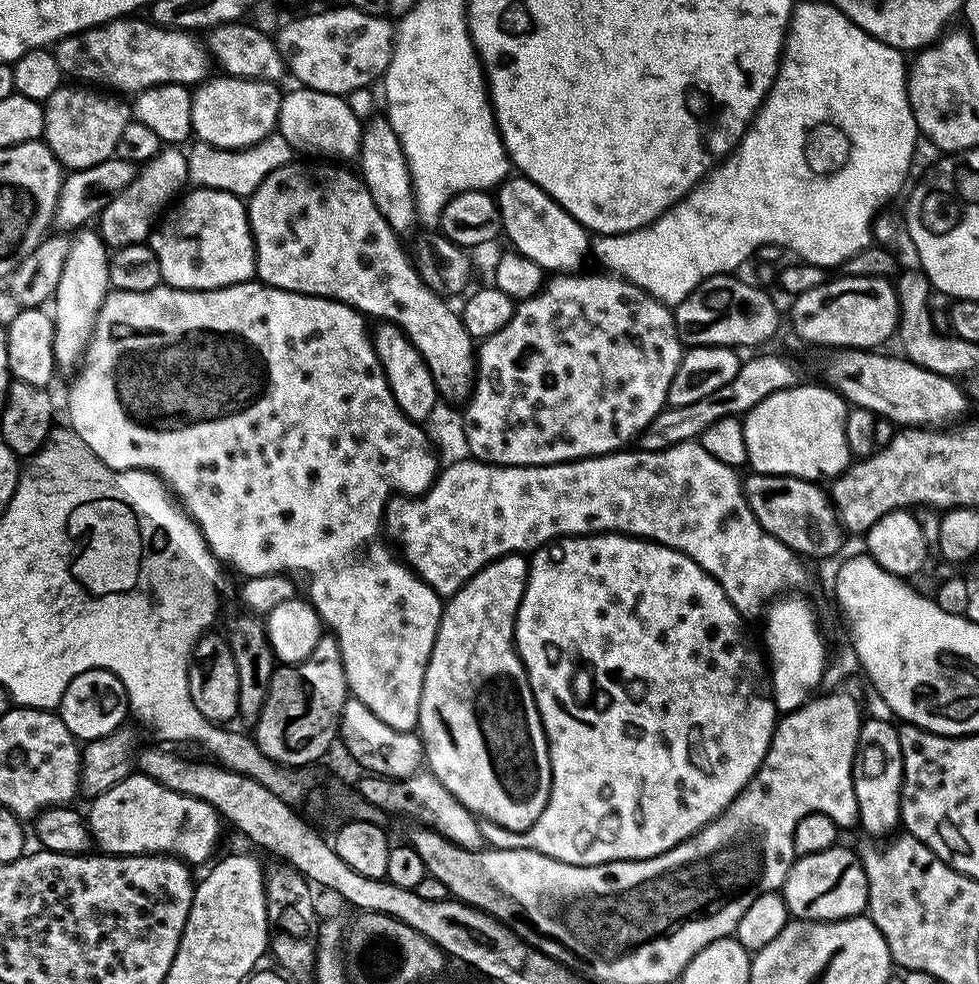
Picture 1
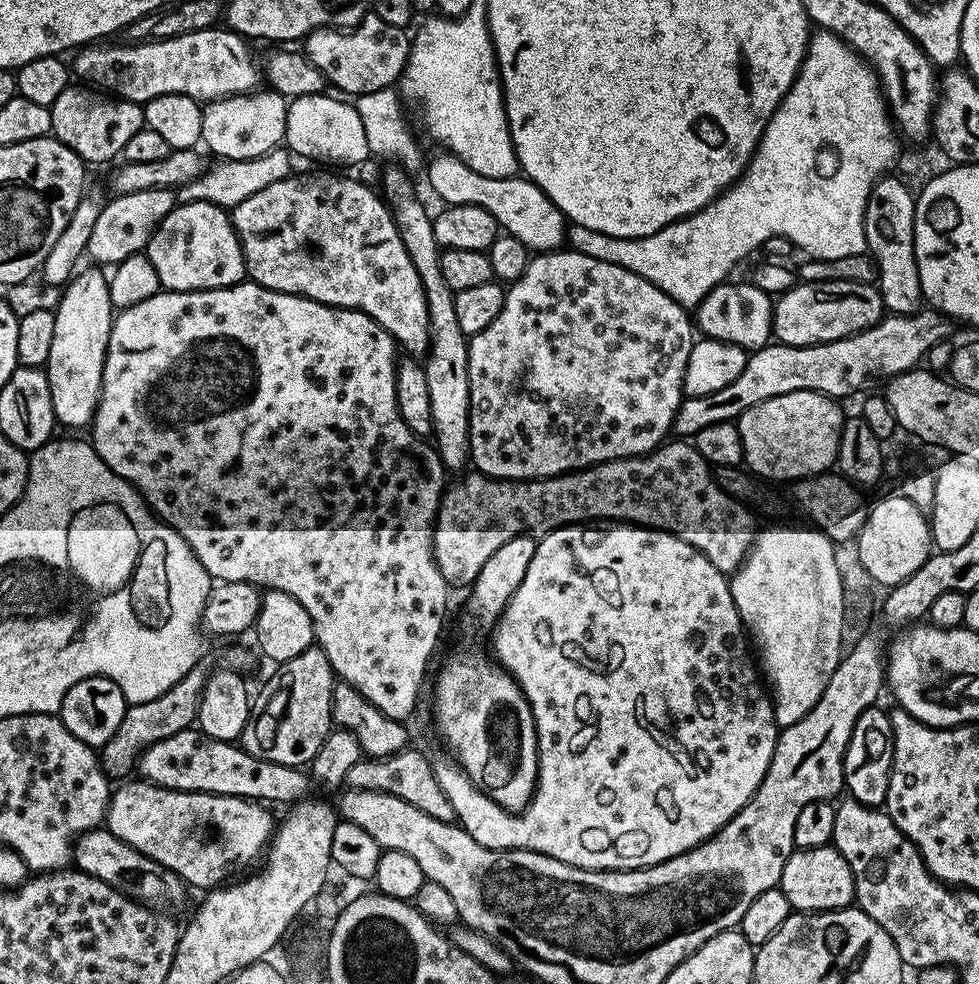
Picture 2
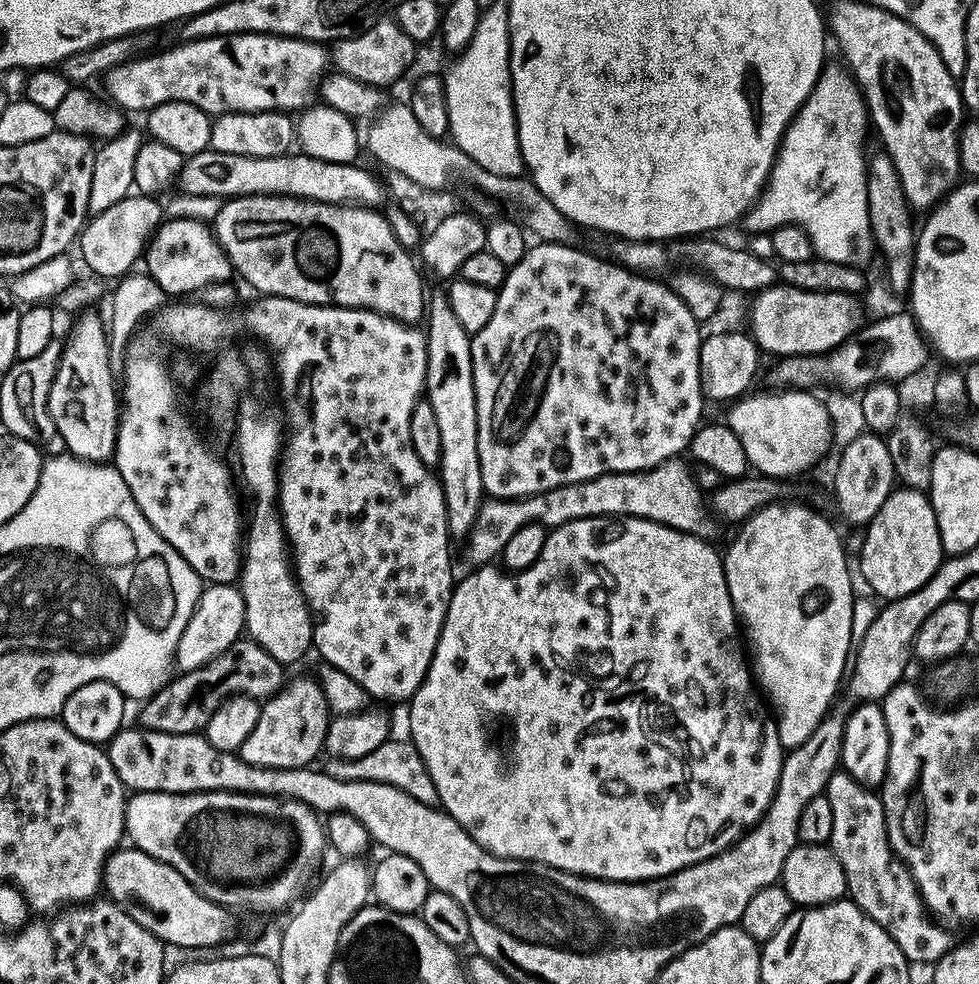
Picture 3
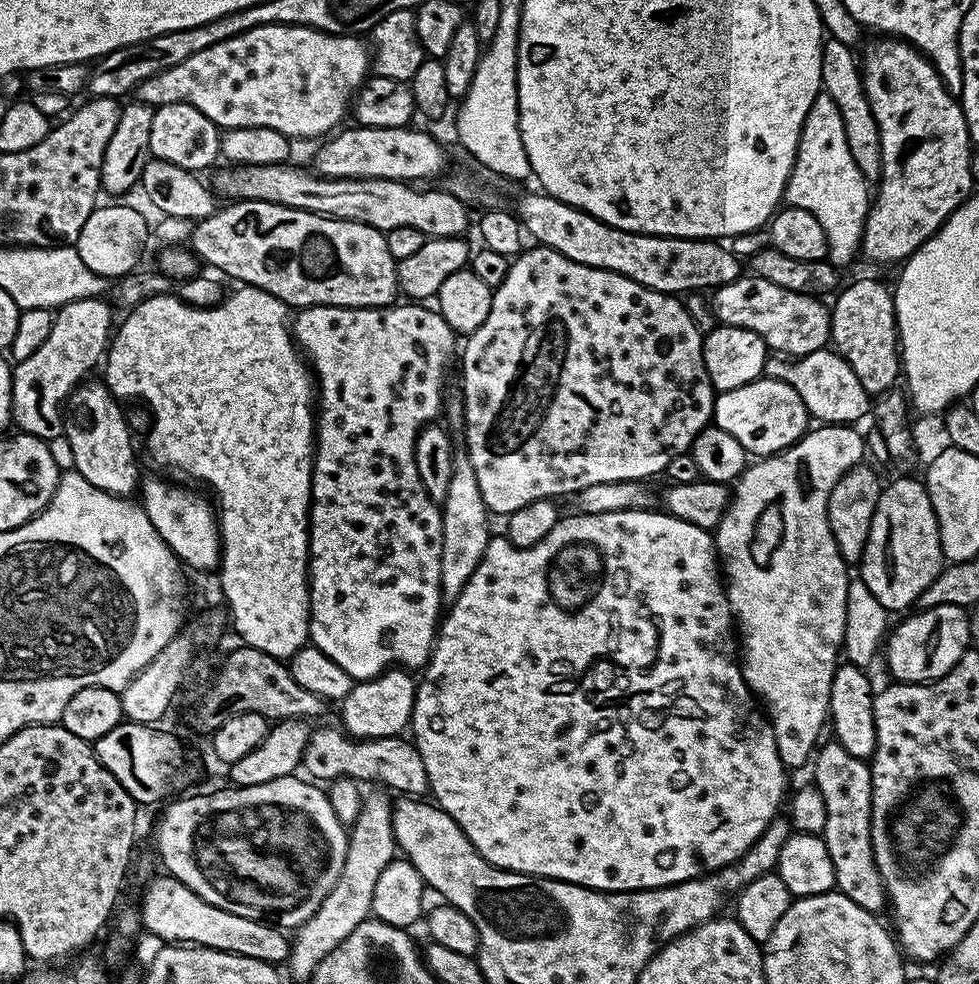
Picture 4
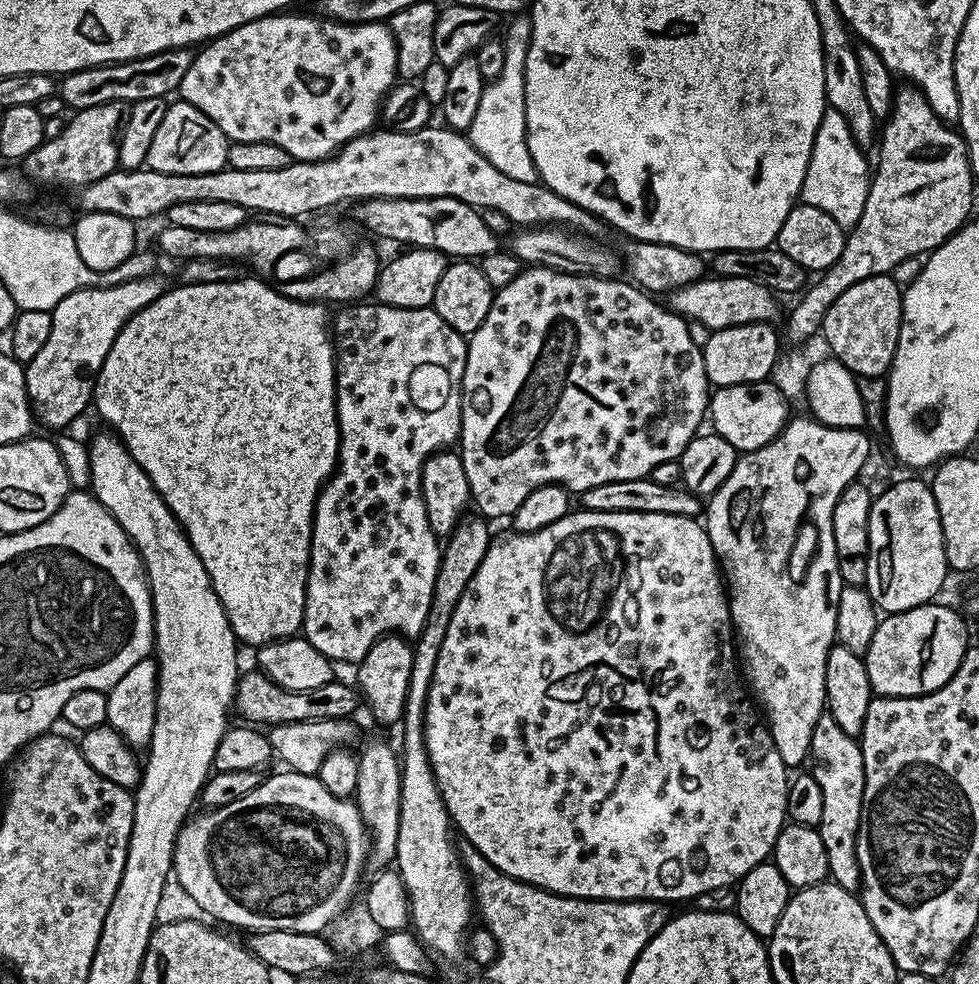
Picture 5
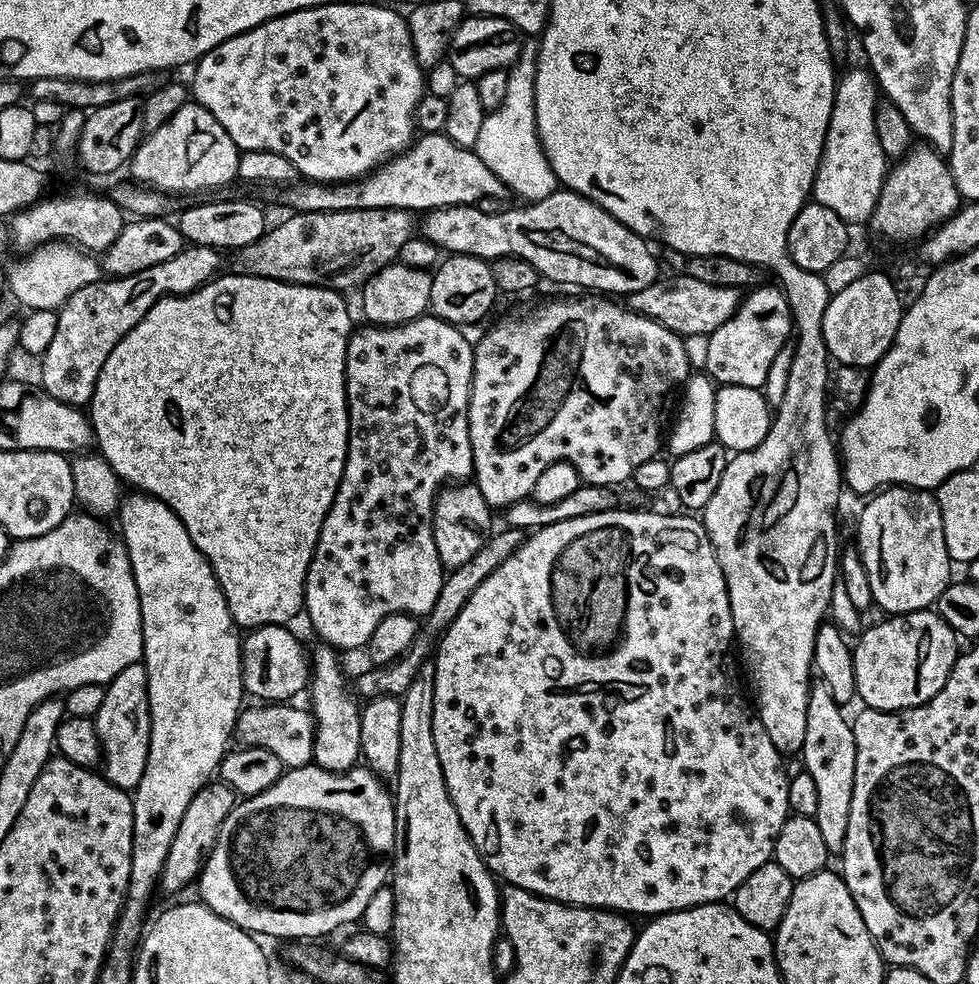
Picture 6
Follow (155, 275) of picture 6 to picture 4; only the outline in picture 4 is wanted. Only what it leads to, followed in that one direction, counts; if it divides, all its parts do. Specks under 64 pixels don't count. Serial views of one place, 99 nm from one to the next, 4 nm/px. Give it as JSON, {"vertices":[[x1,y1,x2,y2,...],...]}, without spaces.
{"vertices":[[104,298,74,300,65,304,53,315,52,329,46,342,42,342,42,346,38,346,38,350,34,350,30,358,19,361,12,368,12,418,15,427,20,427,17,429,21,433,37,436,38,439,46,441,64,435,66,401,71,397,72,390,80,387,87,377,84,375,95,364,97,367,101,363,102,353,110,343,110,329,113,327,112,315,114,315,114,309,111,303]]}

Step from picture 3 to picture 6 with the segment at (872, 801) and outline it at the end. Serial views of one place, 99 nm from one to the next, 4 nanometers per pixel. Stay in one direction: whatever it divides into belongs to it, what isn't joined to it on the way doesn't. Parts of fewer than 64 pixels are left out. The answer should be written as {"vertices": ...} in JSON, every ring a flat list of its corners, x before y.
{"vertices":[[816,682,809,687,805,702,805,734,799,755,804,756,803,771,814,778,814,786,818,790,818,810,814,819,818,822,818,830,826,841,829,853,840,854,846,842,846,826,850,826,850,798,854,798,854,736,849,717,843,716,842,706,830,694,830,686]]}

